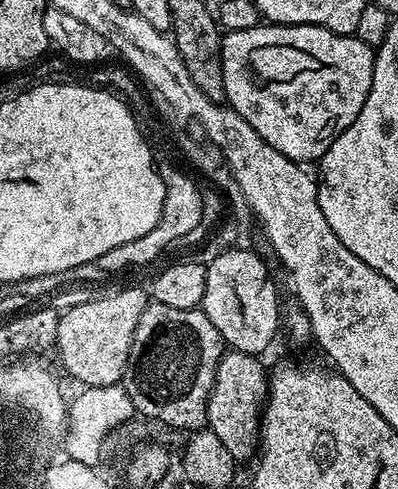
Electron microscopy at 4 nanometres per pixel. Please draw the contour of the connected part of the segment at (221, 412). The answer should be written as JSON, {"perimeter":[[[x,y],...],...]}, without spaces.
{"perimeter":[[[226,351],[216,368],[216,379],[208,393],[207,428],[218,435],[218,440],[230,451],[237,463],[251,462],[257,456],[260,444],[260,419],[268,399],[269,370],[254,353]]]}

